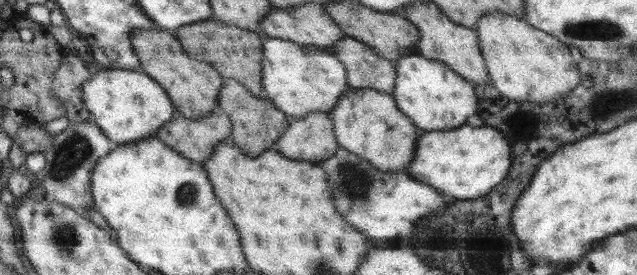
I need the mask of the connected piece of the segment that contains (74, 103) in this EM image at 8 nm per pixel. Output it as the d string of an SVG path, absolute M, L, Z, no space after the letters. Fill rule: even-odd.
M68 48L63 49L61 64L52 78L52 91L58 99L63 101L66 108L68 122L87 122L93 119L92 114L87 110L82 97L82 84L87 82L93 75L90 67L83 64L83 61L75 51Z

